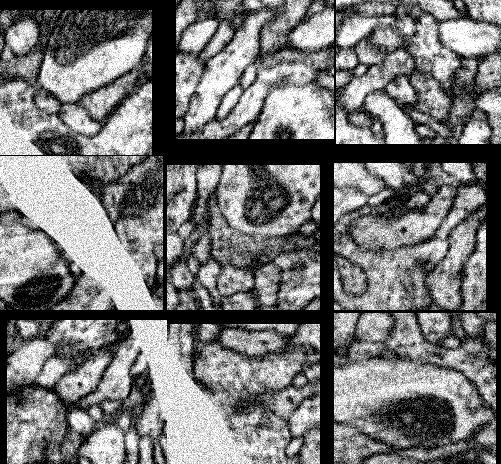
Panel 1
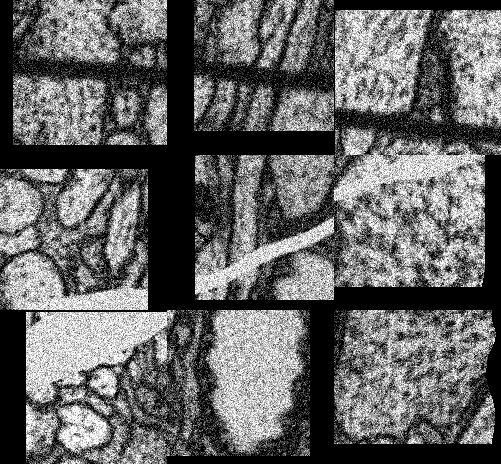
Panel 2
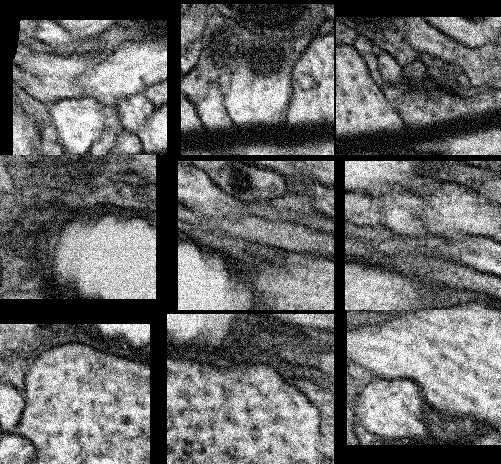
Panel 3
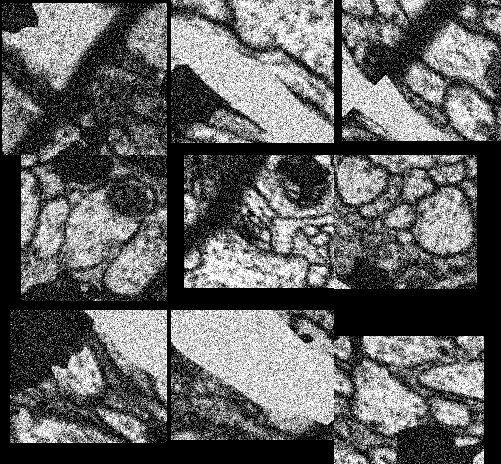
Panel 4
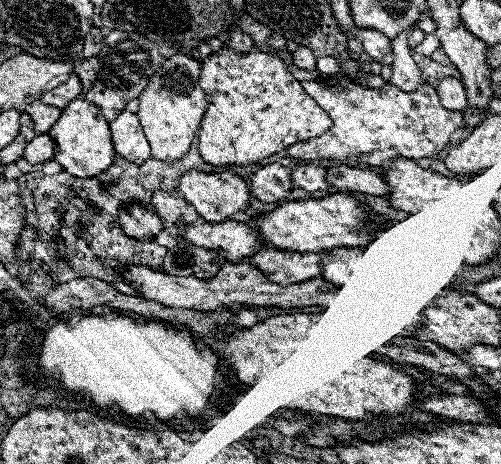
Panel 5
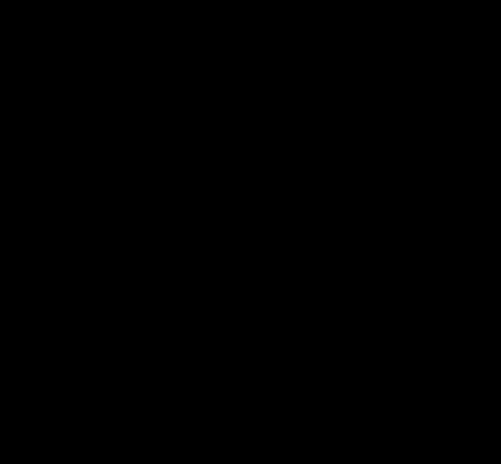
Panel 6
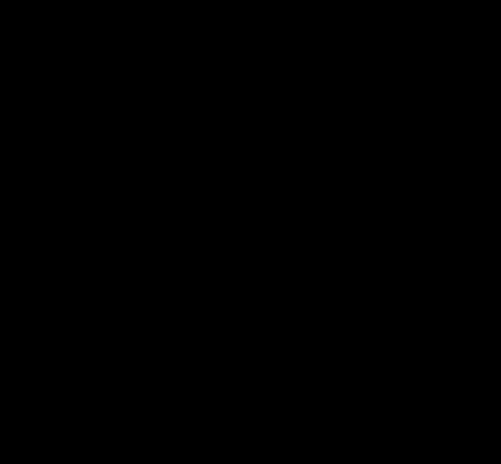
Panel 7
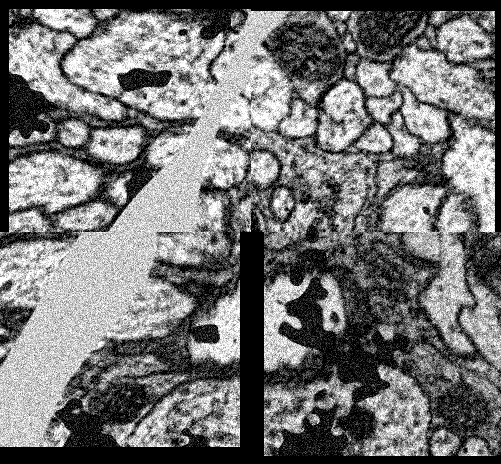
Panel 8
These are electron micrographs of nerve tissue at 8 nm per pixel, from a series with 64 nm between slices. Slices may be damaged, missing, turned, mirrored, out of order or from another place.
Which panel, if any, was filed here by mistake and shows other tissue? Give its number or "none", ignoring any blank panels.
1

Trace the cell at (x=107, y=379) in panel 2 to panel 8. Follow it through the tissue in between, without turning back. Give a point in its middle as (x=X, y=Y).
(x=376, y=142)

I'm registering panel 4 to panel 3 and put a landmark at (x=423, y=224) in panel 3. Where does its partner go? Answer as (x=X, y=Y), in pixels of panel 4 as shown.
(x=480, y=129)

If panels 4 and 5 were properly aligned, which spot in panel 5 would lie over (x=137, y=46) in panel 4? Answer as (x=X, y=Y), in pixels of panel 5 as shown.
(x=242, y=371)

